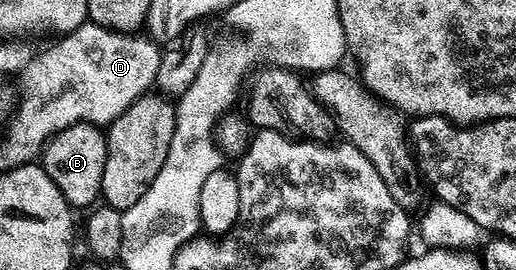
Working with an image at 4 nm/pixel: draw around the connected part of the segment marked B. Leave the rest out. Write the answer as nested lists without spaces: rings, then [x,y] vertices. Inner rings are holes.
[[[77,123],[56,133],[42,149],[40,165],[52,177],[56,189],[64,193],[71,208],[90,209],[99,202],[104,181],[106,160],[106,136],[101,126],[92,123]]]

